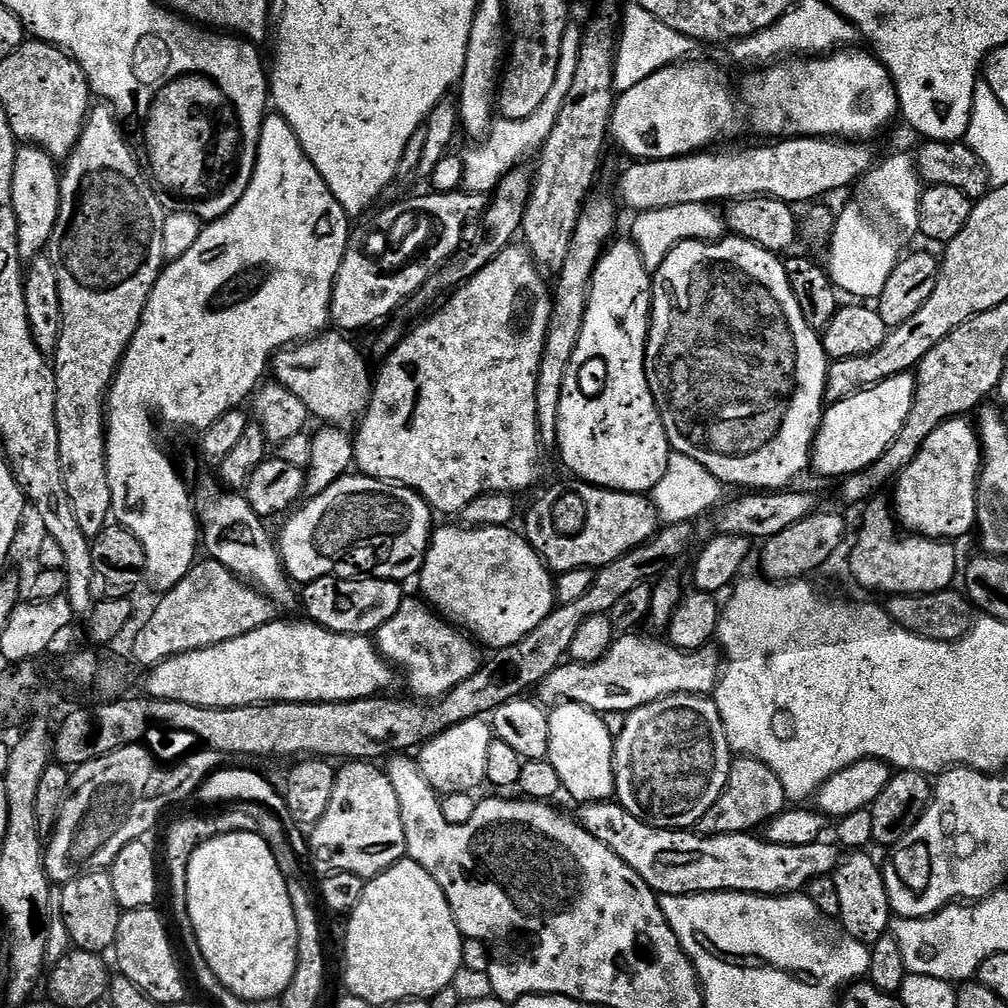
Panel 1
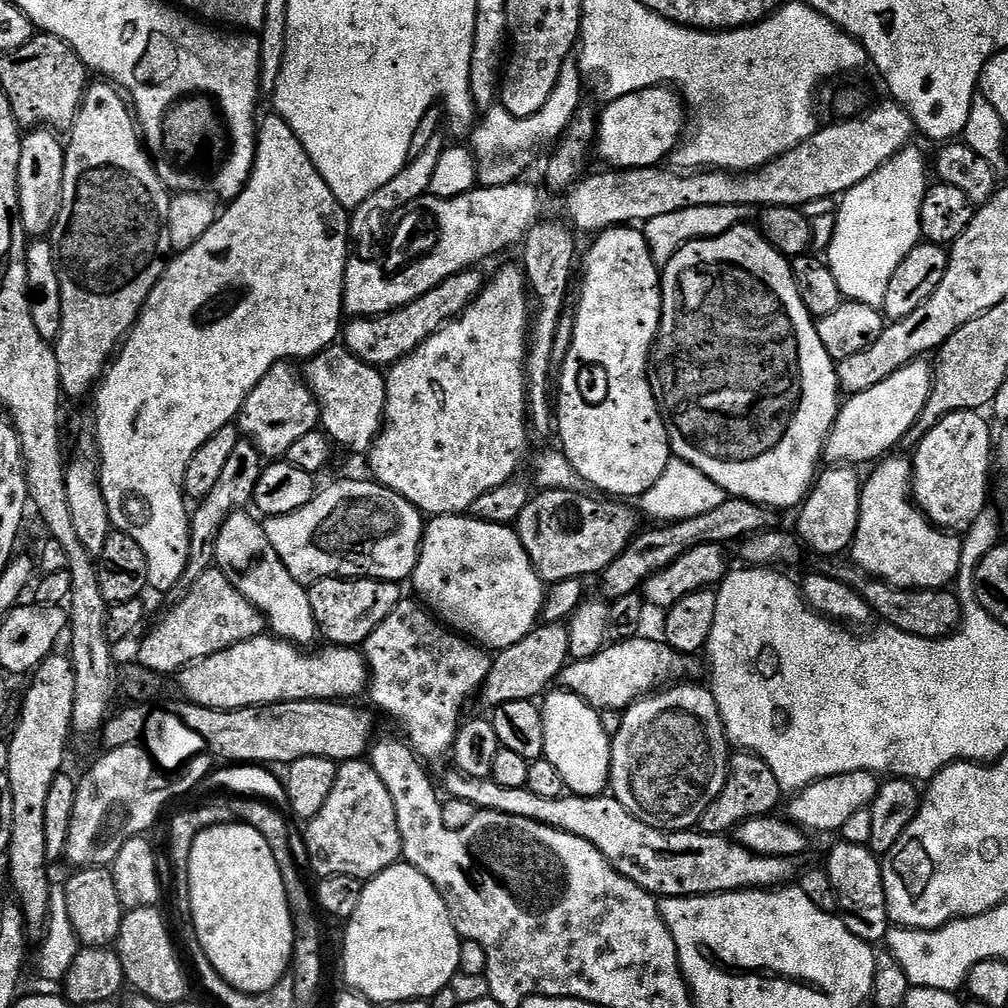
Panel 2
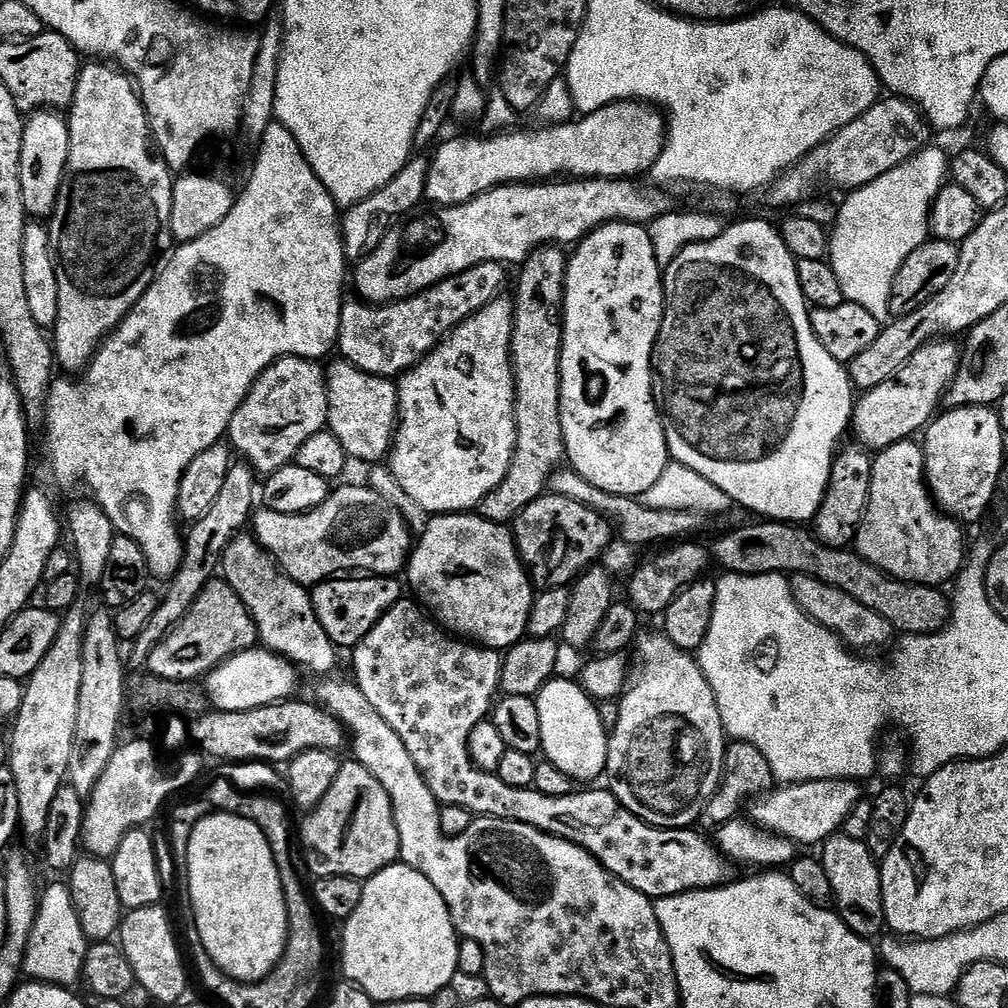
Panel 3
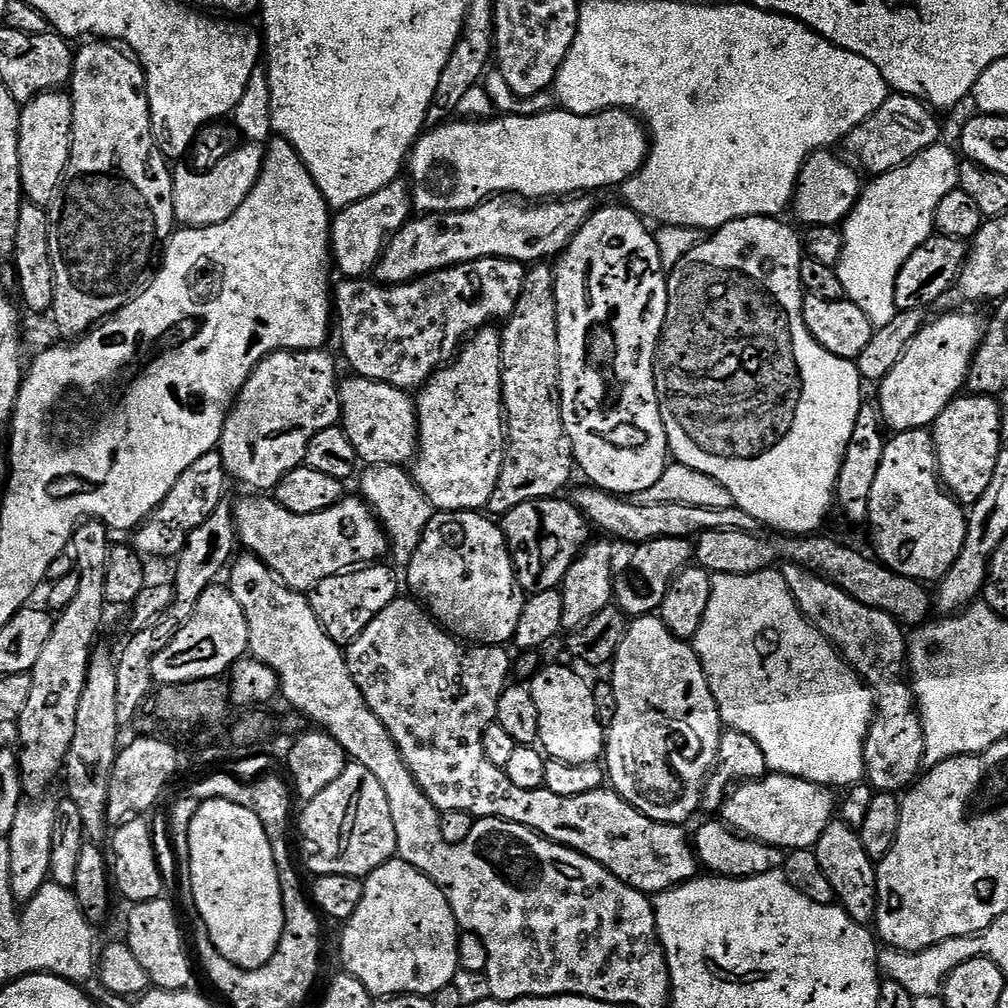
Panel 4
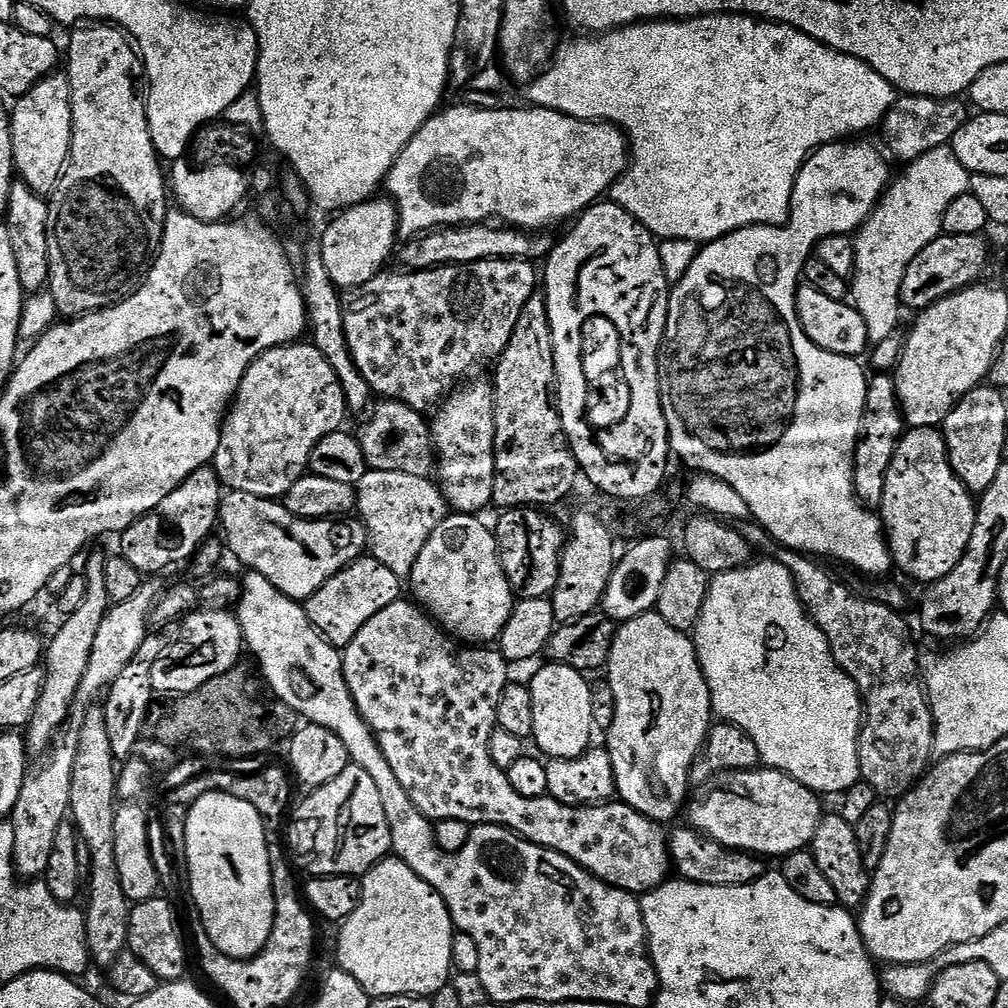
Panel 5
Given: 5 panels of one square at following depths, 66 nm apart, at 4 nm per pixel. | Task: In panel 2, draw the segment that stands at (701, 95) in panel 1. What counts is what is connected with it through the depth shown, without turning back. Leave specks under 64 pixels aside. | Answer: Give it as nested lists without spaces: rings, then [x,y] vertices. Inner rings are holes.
[[[668,86],[626,94],[617,100],[607,101],[603,107],[604,113],[599,113],[596,125],[594,152],[612,170],[655,168],[663,165],[676,151],[686,132],[686,105]]]

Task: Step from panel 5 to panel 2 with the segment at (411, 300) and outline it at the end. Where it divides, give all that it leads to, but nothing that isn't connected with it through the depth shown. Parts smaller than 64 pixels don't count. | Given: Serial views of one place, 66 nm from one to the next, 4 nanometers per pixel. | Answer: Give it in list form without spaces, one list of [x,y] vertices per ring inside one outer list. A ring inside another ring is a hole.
[[[465,270],[454,274],[434,286],[434,290],[422,294],[422,298],[393,312],[349,319],[342,328],[343,347],[362,362],[371,364],[373,368],[384,370],[396,364],[409,356],[422,342],[426,342],[426,338],[430,338],[438,329],[446,327],[450,321],[468,309],[468,305],[479,296],[486,283],[486,276],[476,271],[480,270]]]

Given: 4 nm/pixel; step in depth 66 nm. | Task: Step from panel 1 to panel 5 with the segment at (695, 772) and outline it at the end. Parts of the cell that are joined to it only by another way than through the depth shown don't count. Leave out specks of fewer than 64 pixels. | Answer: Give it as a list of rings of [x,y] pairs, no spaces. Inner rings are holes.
[[[655,610],[642,614],[633,620],[625,620],[616,629],[614,646],[610,650],[610,658],[606,665],[606,679],[608,685],[614,690],[614,702],[616,703],[614,722],[606,729],[606,736],[608,736],[606,747],[610,754],[610,762],[614,766],[616,796],[623,803],[630,805],[635,812],[640,812],[643,816],[649,816],[654,821],[665,822],[664,820],[672,820],[679,812],[681,815],[689,803],[688,783],[692,780],[692,772],[694,776],[694,765],[697,763],[698,757],[703,753],[704,745],[708,742],[708,734],[714,727],[714,713],[710,690],[708,689],[704,672],[700,668],[700,663],[696,657],[696,645],[693,637],[687,632],[674,630],[674,626],[670,626],[670,622],[666,622],[666,618],[659,616]]]

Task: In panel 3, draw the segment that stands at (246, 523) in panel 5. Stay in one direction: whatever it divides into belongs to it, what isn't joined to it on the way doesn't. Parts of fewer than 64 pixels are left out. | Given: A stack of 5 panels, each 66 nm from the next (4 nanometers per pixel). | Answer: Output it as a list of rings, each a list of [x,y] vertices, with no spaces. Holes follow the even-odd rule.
[[[348,484],[345,488],[338,489],[337,492],[336,489],[329,491],[326,502],[322,502],[320,506],[314,510],[310,510],[309,512],[299,512],[298,514],[291,516],[290,514],[278,514],[277,512],[260,510],[257,511],[250,520],[250,528],[255,535],[256,542],[264,547],[269,556],[271,556],[272,559],[280,565],[281,569],[291,580],[297,580],[299,584],[303,584],[305,586],[315,586],[322,583],[323,580],[331,580],[339,577],[341,574],[371,574],[374,576],[395,577],[397,574],[403,573],[408,563],[410,549],[414,544],[413,536],[411,537],[408,534],[408,524],[409,521],[405,519],[405,517],[392,506],[392,504],[384,500],[383,497],[377,494],[372,487],[365,486],[364,484],[363,486],[360,484]]]

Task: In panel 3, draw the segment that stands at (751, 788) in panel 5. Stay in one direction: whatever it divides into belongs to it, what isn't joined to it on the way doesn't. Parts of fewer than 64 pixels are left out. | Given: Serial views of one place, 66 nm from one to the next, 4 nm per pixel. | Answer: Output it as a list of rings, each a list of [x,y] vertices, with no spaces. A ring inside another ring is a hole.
[[[805,780],[802,784],[784,784],[778,788],[761,795],[751,805],[750,819],[759,828],[790,838],[798,846],[820,846],[837,835],[850,810],[862,799],[861,785],[854,780]]]

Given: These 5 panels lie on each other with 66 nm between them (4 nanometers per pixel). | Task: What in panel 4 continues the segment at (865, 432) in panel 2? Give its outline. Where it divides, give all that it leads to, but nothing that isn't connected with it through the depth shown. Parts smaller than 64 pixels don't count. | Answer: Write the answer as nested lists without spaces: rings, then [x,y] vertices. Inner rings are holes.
[[[953,310],[947,314],[937,315],[937,320],[929,319],[917,333],[916,337],[908,344],[901,355],[900,360],[884,380],[878,384],[880,389],[880,400],[878,407],[880,419],[885,425],[892,427],[893,433],[914,430],[915,428],[928,428],[936,423],[936,420],[944,413],[948,405],[961,395],[968,379],[968,371],[972,368],[972,357],[980,349],[980,342],[984,338],[985,325],[968,310]]]

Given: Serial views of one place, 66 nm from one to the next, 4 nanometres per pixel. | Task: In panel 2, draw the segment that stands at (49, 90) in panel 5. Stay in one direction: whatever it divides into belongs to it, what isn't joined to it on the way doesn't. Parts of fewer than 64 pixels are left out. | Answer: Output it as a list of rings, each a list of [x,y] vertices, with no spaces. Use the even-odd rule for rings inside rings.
[[[43,126],[23,133],[18,158],[18,224],[29,232],[29,237],[44,238],[49,235],[58,218],[58,206],[62,198],[62,178],[64,177],[64,150],[55,131]]]

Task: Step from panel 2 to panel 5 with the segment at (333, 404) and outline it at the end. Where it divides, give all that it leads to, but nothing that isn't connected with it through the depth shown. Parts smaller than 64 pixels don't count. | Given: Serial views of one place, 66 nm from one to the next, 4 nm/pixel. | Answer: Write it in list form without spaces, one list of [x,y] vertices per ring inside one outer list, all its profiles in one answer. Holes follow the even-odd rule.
[[[381,399],[368,418],[369,420],[361,426],[360,432],[358,431],[358,439],[362,446],[362,454],[366,454],[369,469],[425,477],[433,475],[438,457],[432,443],[432,429],[425,413],[416,412],[397,400]]]

